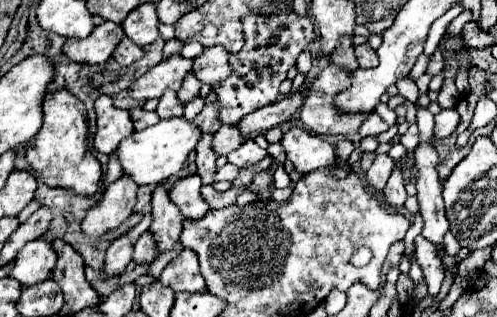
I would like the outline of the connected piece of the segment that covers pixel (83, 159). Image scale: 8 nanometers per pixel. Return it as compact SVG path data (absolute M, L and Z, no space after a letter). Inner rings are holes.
M66 88L48 92L42 102L44 124L40 132L30 140L26 150L26 160L34 172L40 174L42 182L50 188L64 188L72 190L78 196L90 198L100 188L102 168L100 162L88 152L86 136L88 136L88 120L86 120L86 106L70 94Z

